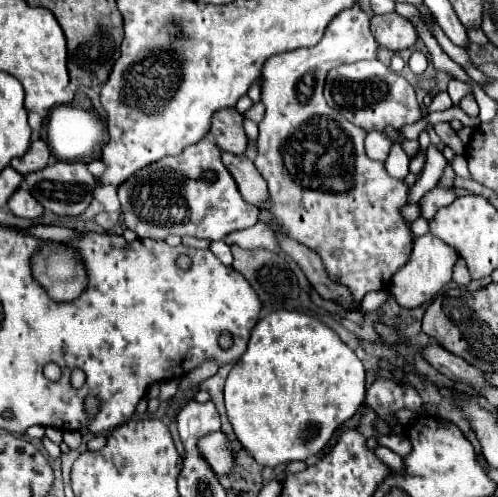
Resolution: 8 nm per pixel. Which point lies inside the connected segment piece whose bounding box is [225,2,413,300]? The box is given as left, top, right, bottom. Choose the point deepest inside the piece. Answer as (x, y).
(324, 192)

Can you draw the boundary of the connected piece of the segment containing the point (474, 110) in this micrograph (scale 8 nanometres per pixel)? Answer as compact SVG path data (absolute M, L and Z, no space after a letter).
M467 94L459 103L460 108L469 116L477 117L479 115L479 107L473 94Z

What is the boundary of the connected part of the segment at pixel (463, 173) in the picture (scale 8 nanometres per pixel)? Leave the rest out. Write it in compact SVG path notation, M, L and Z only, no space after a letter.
M455 154L455 158L451 160L451 166L453 166L453 170L455 170L457 176L461 176L461 178L471 178L471 176L469 176L469 170L467 170L467 160L465 160L463 154Z

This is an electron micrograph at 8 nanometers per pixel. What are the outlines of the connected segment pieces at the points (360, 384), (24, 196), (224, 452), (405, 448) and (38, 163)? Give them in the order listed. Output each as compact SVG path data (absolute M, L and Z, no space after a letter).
M277 310L251 332L245 354L225 382L225 406L237 440L263 466L305 460L325 448L333 432L363 404L365 368L323 322L303 312Z
M17 188L15 194L9 198L9 210L15 216L27 218L27 220L35 220L43 214L43 206L25 188Z
M213 432L213 434L205 434L201 438L201 442L197 442L199 454L205 456L205 462L209 462L209 466L213 468L215 474L227 474L233 468L233 454L231 454L231 446L225 440L225 434Z
M385 434L385 436L379 436L377 438L381 446L387 446L391 448L395 454L399 454L401 458L405 458L405 454L411 452L411 442L405 438L405 436L397 436L397 434Z
M33 140L29 150L21 156L21 158L13 158L11 166L19 172L19 174L31 174L31 172L37 172L41 168L45 168L49 164L49 146L43 142L43 140Z

